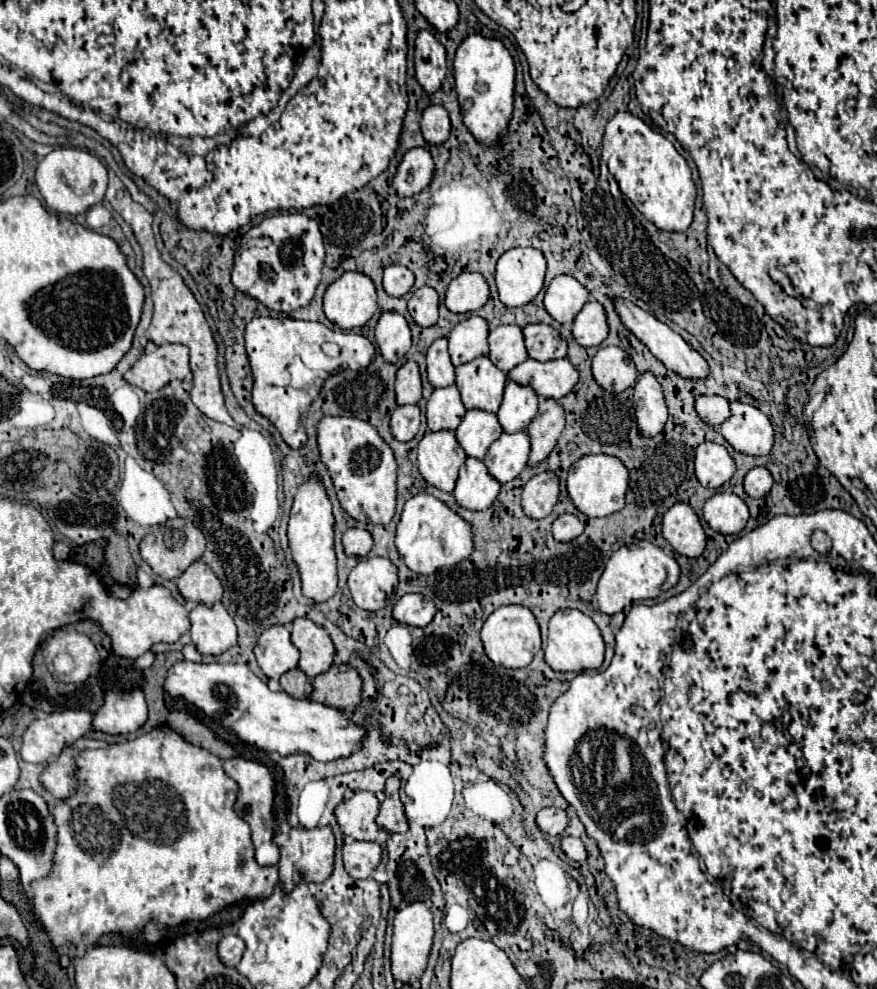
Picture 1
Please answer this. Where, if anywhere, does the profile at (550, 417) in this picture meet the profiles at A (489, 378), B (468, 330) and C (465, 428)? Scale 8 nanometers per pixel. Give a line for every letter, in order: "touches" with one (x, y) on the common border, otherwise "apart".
A: apart
B: apart
C: apart

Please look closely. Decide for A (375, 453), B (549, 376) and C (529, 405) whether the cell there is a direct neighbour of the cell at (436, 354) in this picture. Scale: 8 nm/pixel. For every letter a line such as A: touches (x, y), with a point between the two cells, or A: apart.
A: apart
B: apart
C: apart

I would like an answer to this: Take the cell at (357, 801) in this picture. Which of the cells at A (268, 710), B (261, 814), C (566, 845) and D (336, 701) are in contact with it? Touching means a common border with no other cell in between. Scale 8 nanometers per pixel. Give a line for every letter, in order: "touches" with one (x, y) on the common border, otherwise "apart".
A: apart
B: apart
C: apart
D: apart

